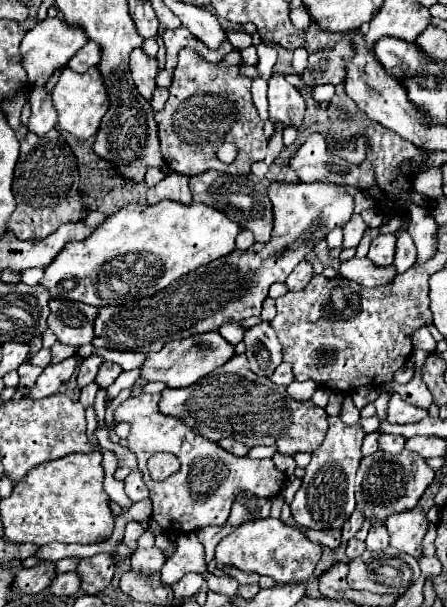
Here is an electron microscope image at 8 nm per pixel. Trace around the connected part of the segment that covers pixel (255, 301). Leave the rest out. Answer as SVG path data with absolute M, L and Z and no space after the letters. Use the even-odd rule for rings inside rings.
M333 183L271 185L269 199L273 203L273 235L269 243L253 243L247 251L235 249L205 267L197 267L197 271L183 275L139 305L101 307L95 319L95 327L101 327L101 337L97 337L93 345L111 351L151 353L161 351L169 341L217 331L223 323L259 317L271 283L285 281L295 265L303 261L331 229L343 227L353 213L353 197Z

